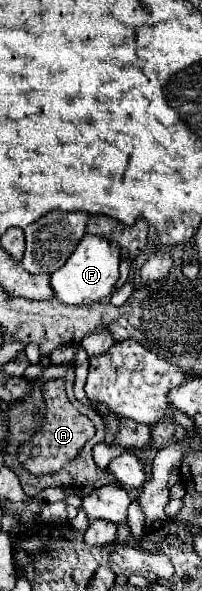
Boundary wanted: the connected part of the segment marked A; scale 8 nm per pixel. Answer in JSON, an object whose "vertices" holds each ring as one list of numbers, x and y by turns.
{"vertices":[[50,379,42,385,42,397,46,401,46,417,42,421,40,431,20,447,18,459,34,475,40,476,60,471,62,463,70,463,72,459,76,459,82,447,86,445,86,441,90,441,94,435,94,423,86,415,78,413,76,407,68,401,65,385,64,379]]}

